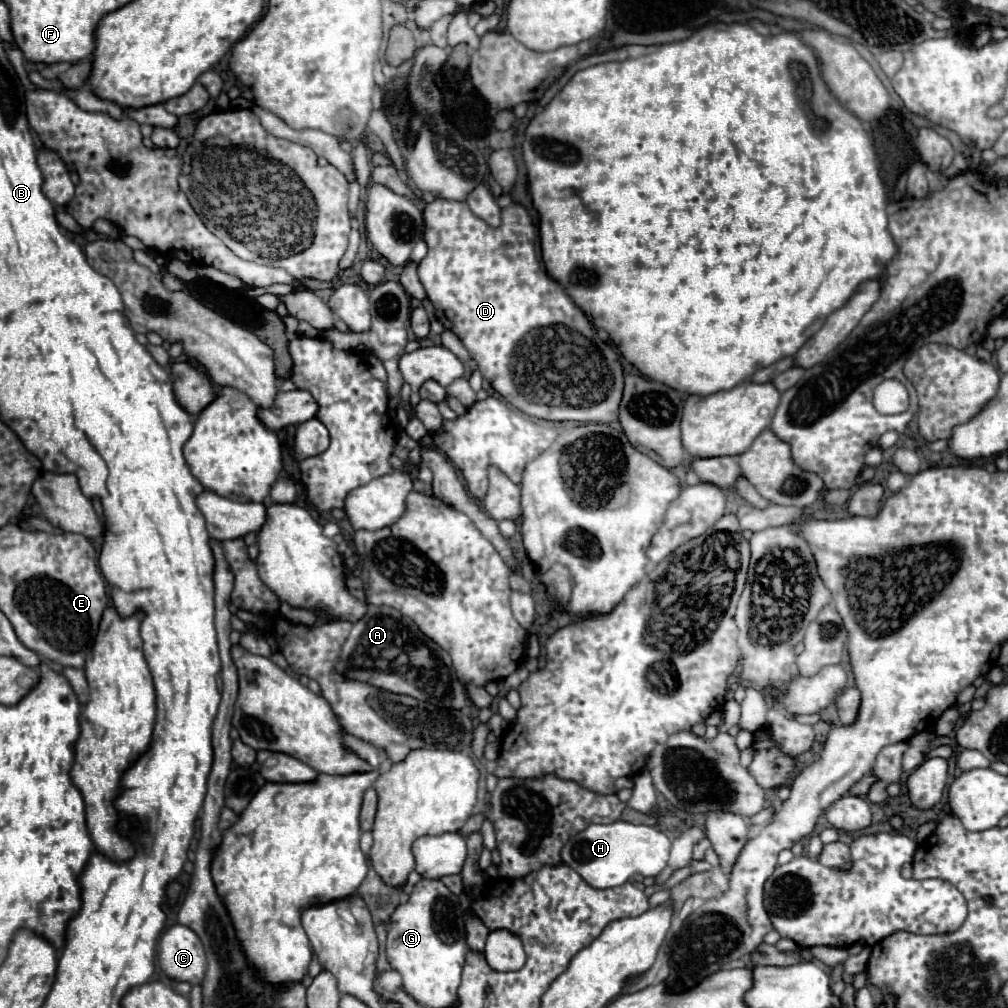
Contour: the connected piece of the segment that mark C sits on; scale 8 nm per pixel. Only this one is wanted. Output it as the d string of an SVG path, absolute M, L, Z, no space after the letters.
M176 924L172 928L168 928L160 942L158 942L158 962L162 972L176 982L188 982L192 986L202 984L204 974L206 974L206 956L204 956L204 946L200 942L200 938L186 926Z

